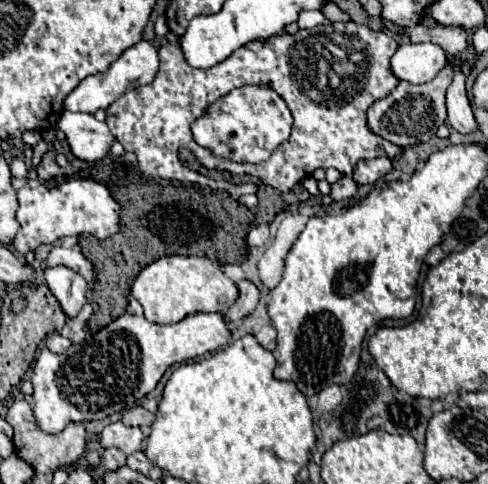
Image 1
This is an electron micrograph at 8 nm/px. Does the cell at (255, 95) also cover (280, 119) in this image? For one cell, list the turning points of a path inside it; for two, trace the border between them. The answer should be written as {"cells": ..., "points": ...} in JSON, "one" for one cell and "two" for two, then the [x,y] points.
{"cells":"one","points":[[268,109]]}

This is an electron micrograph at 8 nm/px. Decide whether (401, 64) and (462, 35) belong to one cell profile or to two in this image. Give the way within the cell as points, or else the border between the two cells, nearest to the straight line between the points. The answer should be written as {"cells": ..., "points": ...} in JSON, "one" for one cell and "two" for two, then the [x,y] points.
{"cells":"two","points":[[408,41],[412,41],[413,43],[433,42],[434,44],[438,44],[438,46],[441,46],[449,54],[449,57],[451,59]]}

